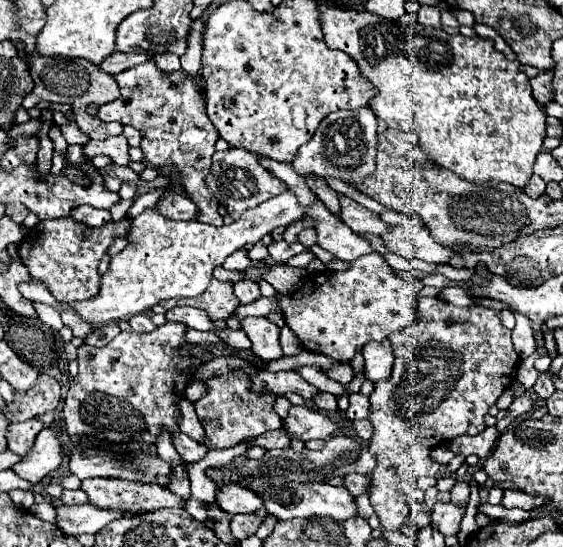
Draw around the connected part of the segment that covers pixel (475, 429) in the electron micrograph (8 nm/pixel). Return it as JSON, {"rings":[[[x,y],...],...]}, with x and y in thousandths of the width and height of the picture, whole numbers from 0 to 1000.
{"rings":[[[744,543],[744,572],[741,572],[741,583],[712,601],[712,605],[698,605],[691,609],[691,623],[698,631],[698,645],[702,645],[702,664],[698,664],[698,678],[694,678],[694,689],[687,697],[670,697],[666,700],[666,711],[663,718],[655,722],[655,737],[659,737],[659,755],[655,755],[655,770],[663,773],[663,799],[655,803],[655,824],[659,832],[666,832],[670,839],[670,850],[666,857],[655,865],[655,912],[659,912],[659,927],[666,931],[666,938],[673,941],[677,949],[677,960],[691,971],[709,971],[723,949],[723,901],[730,894],[741,890],[741,876],[744,872],[773,872],[776,861],[780,861],[780,850],[766,839],[766,821],[773,821],[773,814],[790,814],[794,806],[815,799],[815,795],[851,795],[854,788],[861,788],[861,759],[869,755],[869,744],[883,737],[883,729],[890,726],[890,718],[908,707],[915,686],[918,686],[918,671],[922,671],[922,649],[918,642],[911,638],[911,627],[908,627],[908,605],[893,594],[886,594],[886,572],[879,565],[872,565],[869,572],[861,572],[865,561],[858,558],[844,558],[844,561],[812,561],[812,558],[801,558],[780,543]]]}

